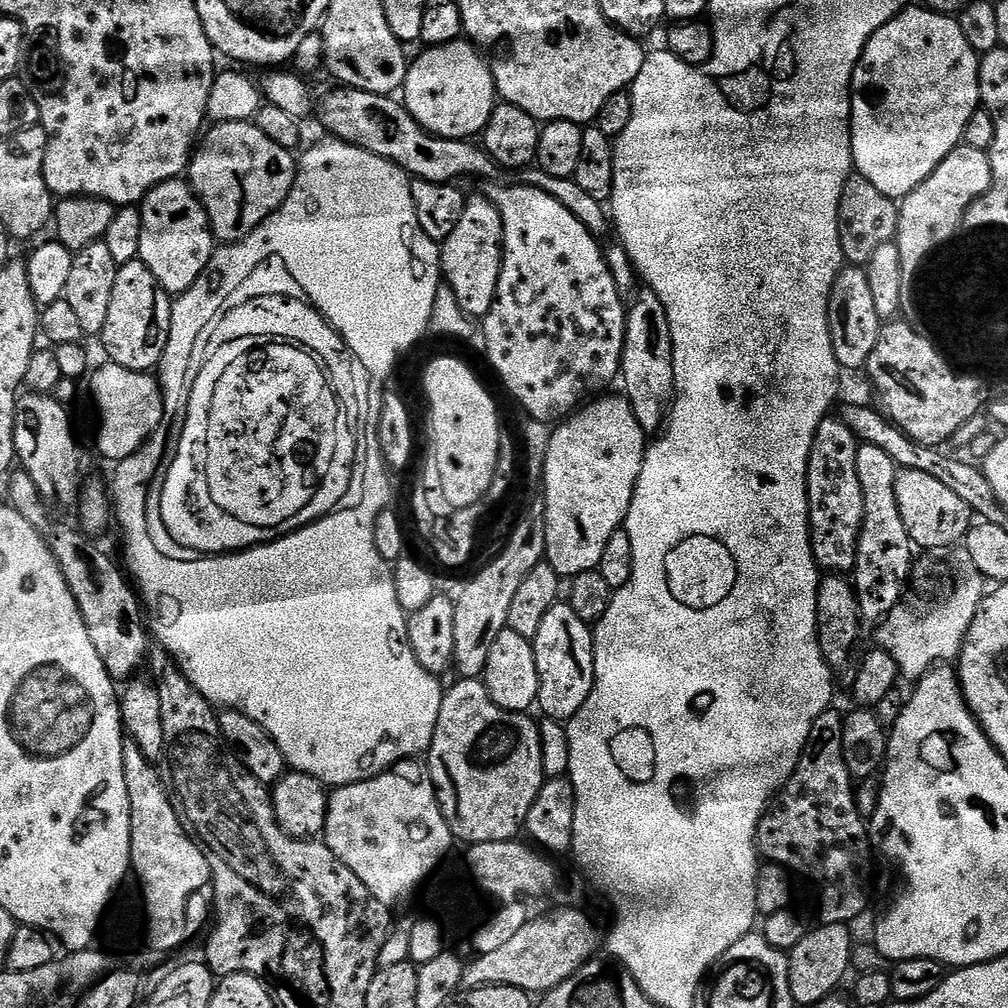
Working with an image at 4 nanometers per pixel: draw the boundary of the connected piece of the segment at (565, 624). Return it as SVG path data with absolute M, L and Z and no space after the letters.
M558 602L542 618L542 627L538 629L536 639L532 641L532 649L538 662L538 678L540 679L540 699L538 708L550 720L567 722L582 710L586 698L590 698L592 687L596 681L594 670L593 629L567 602Z

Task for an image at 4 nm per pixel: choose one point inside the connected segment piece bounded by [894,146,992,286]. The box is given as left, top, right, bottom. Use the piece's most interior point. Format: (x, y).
(932, 213)

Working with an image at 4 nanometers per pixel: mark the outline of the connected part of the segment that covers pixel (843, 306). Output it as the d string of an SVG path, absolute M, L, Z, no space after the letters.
M863 267L841 268L834 282L834 290L830 294L828 317L830 334L834 342L834 354L838 358L841 369L863 369L867 365L870 354L874 354L874 346L878 346L882 327L878 309L874 306L874 294L870 290L870 278Z

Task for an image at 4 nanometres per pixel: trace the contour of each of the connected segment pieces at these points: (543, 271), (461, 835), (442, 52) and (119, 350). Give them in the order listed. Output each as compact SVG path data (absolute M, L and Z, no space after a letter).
M492 184L486 195L502 218L504 261L500 264L496 301L482 317L484 352L509 394L528 411L531 419L560 422L589 398L603 393L603 388L619 377L626 305L620 299L605 253L596 245L597 237L591 236L562 202L525 184L510 188Z
M460 678L455 682L457 684L452 689L449 687L442 698L442 706L438 710L438 722L434 726L434 738L430 742L426 753L426 765L436 788L437 802L440 804L441 812L449 824L453 837L457 841L465 840L465 845L468 846L485 844L486 842L502 842L503 840L519 837L518 834L521 835L522 829L527 822L527 814L529 814L530 808L534 806L535 799L538 798L538 794L546 781L544 767L542 766L542 742L540 741L539 723L535 719L532 721L531 715L523 712L511 712L498 707L494 702L494 698L490 698L483 679L465 680Z
M464 38L423 50L425 52L408 65L402 89L404 107L434 136L447 140L479 137L498 103L496 83L487 59Z
M138 258L117 267L114 278L114 294L110 298L110 314L102 333L107 359L126 370L151 373L157 367L166 350L170 334L172 300L169 293L150 274L150 270Z

